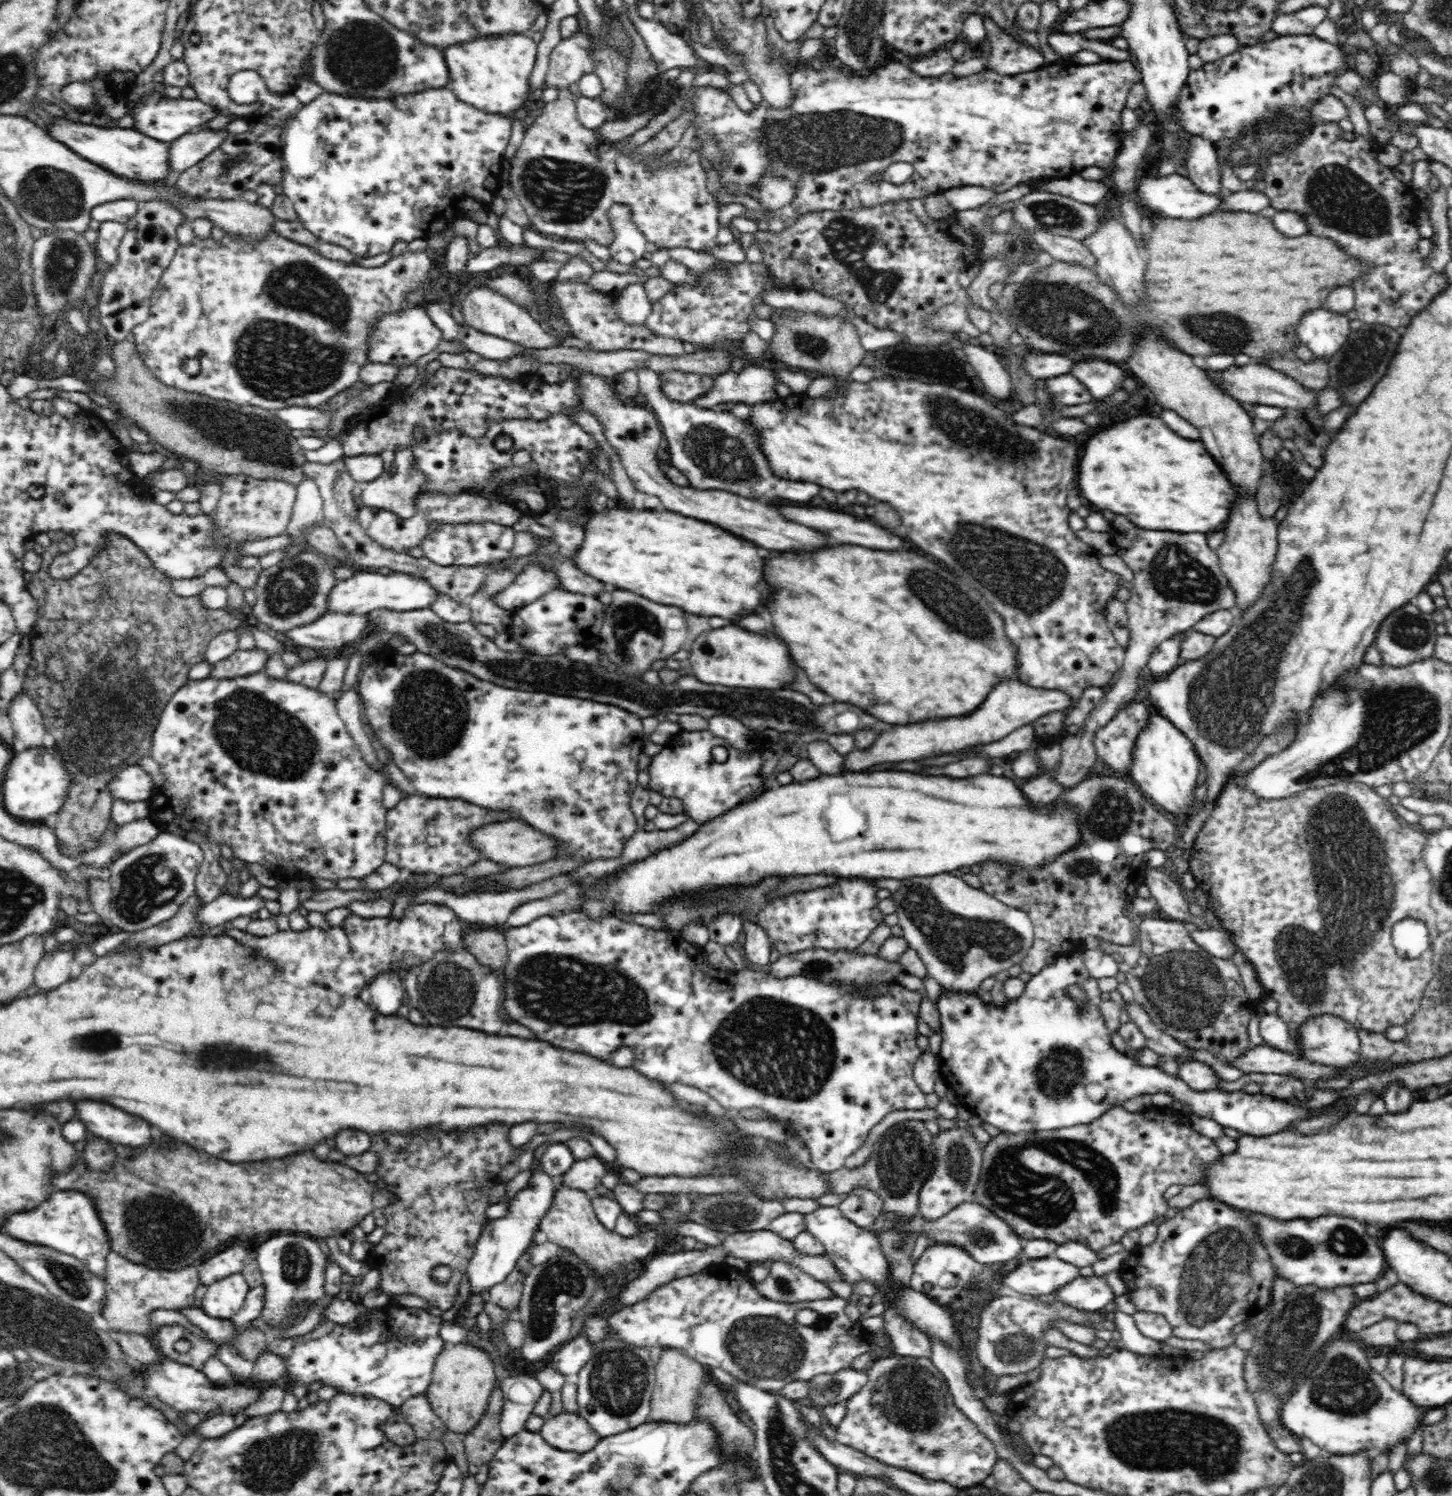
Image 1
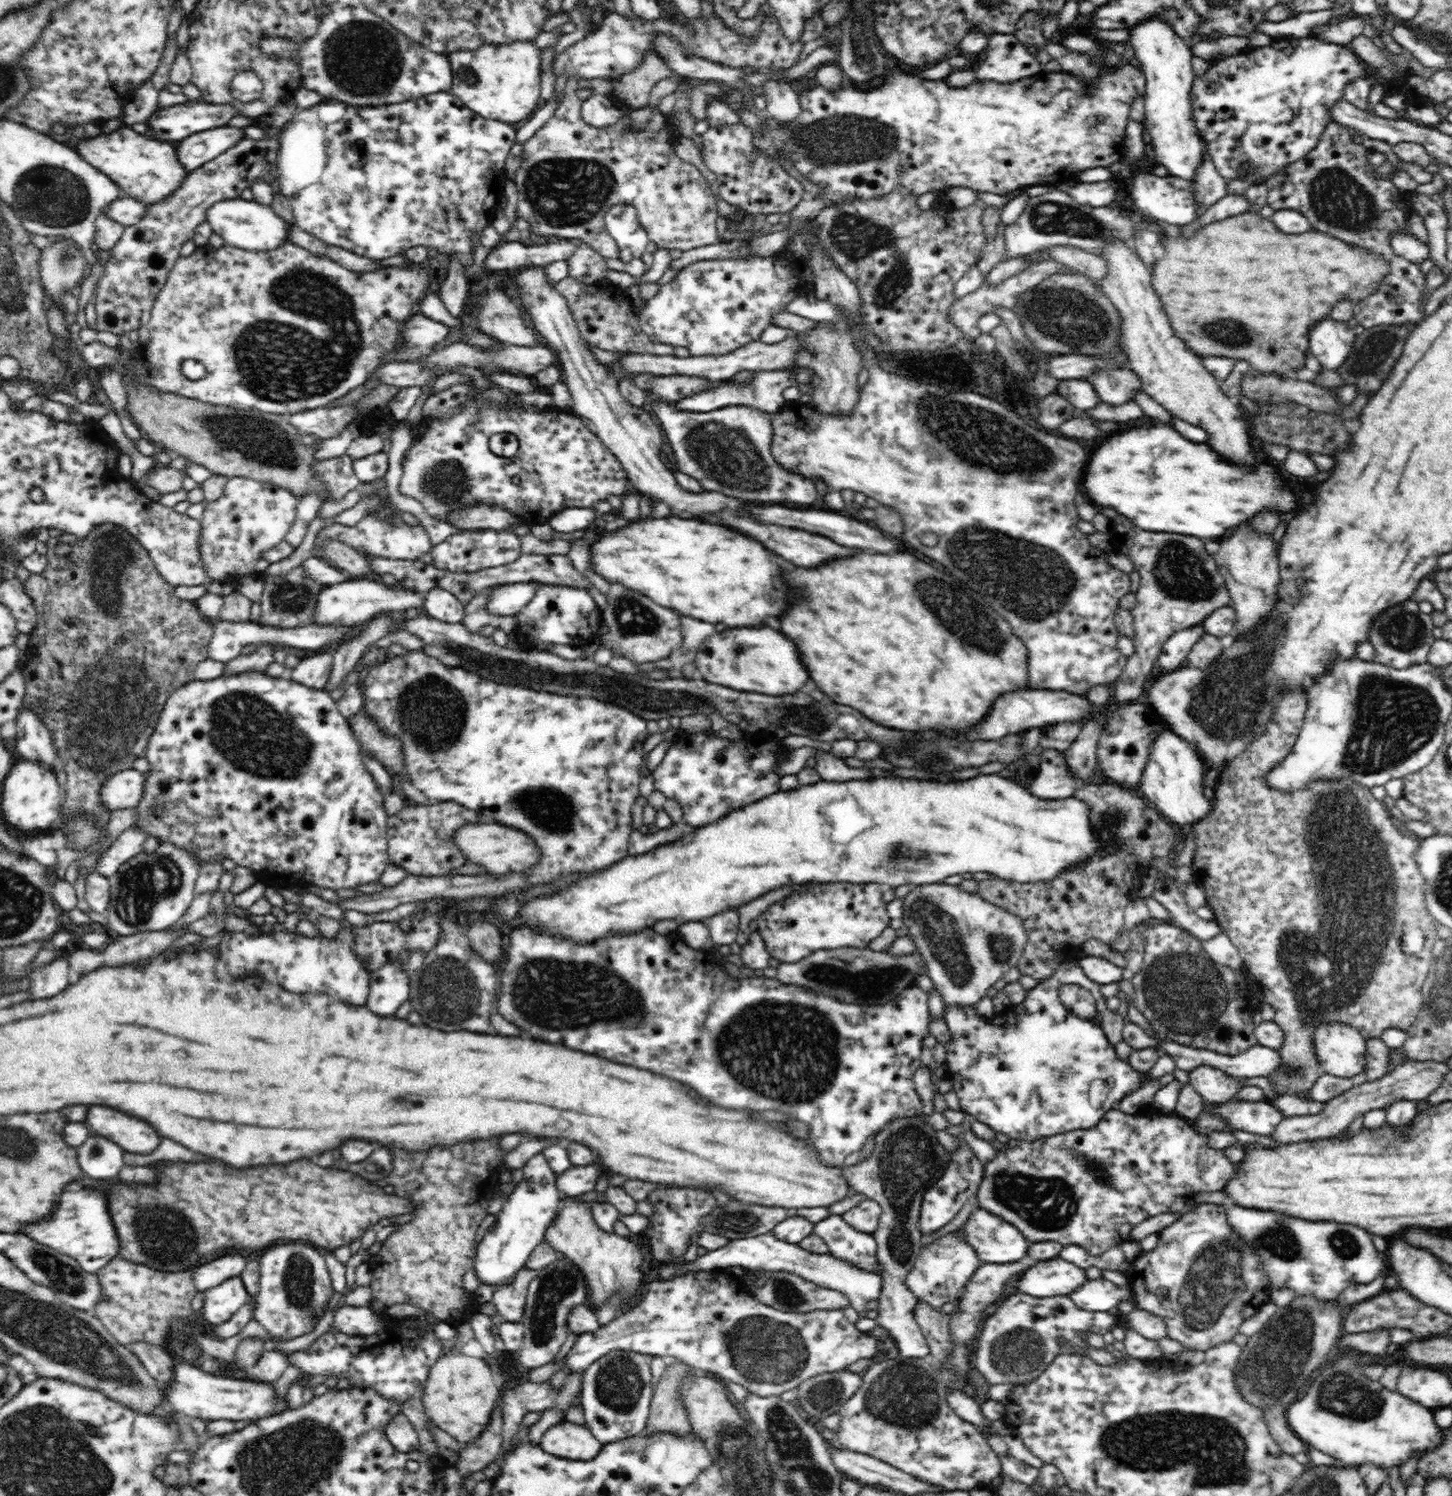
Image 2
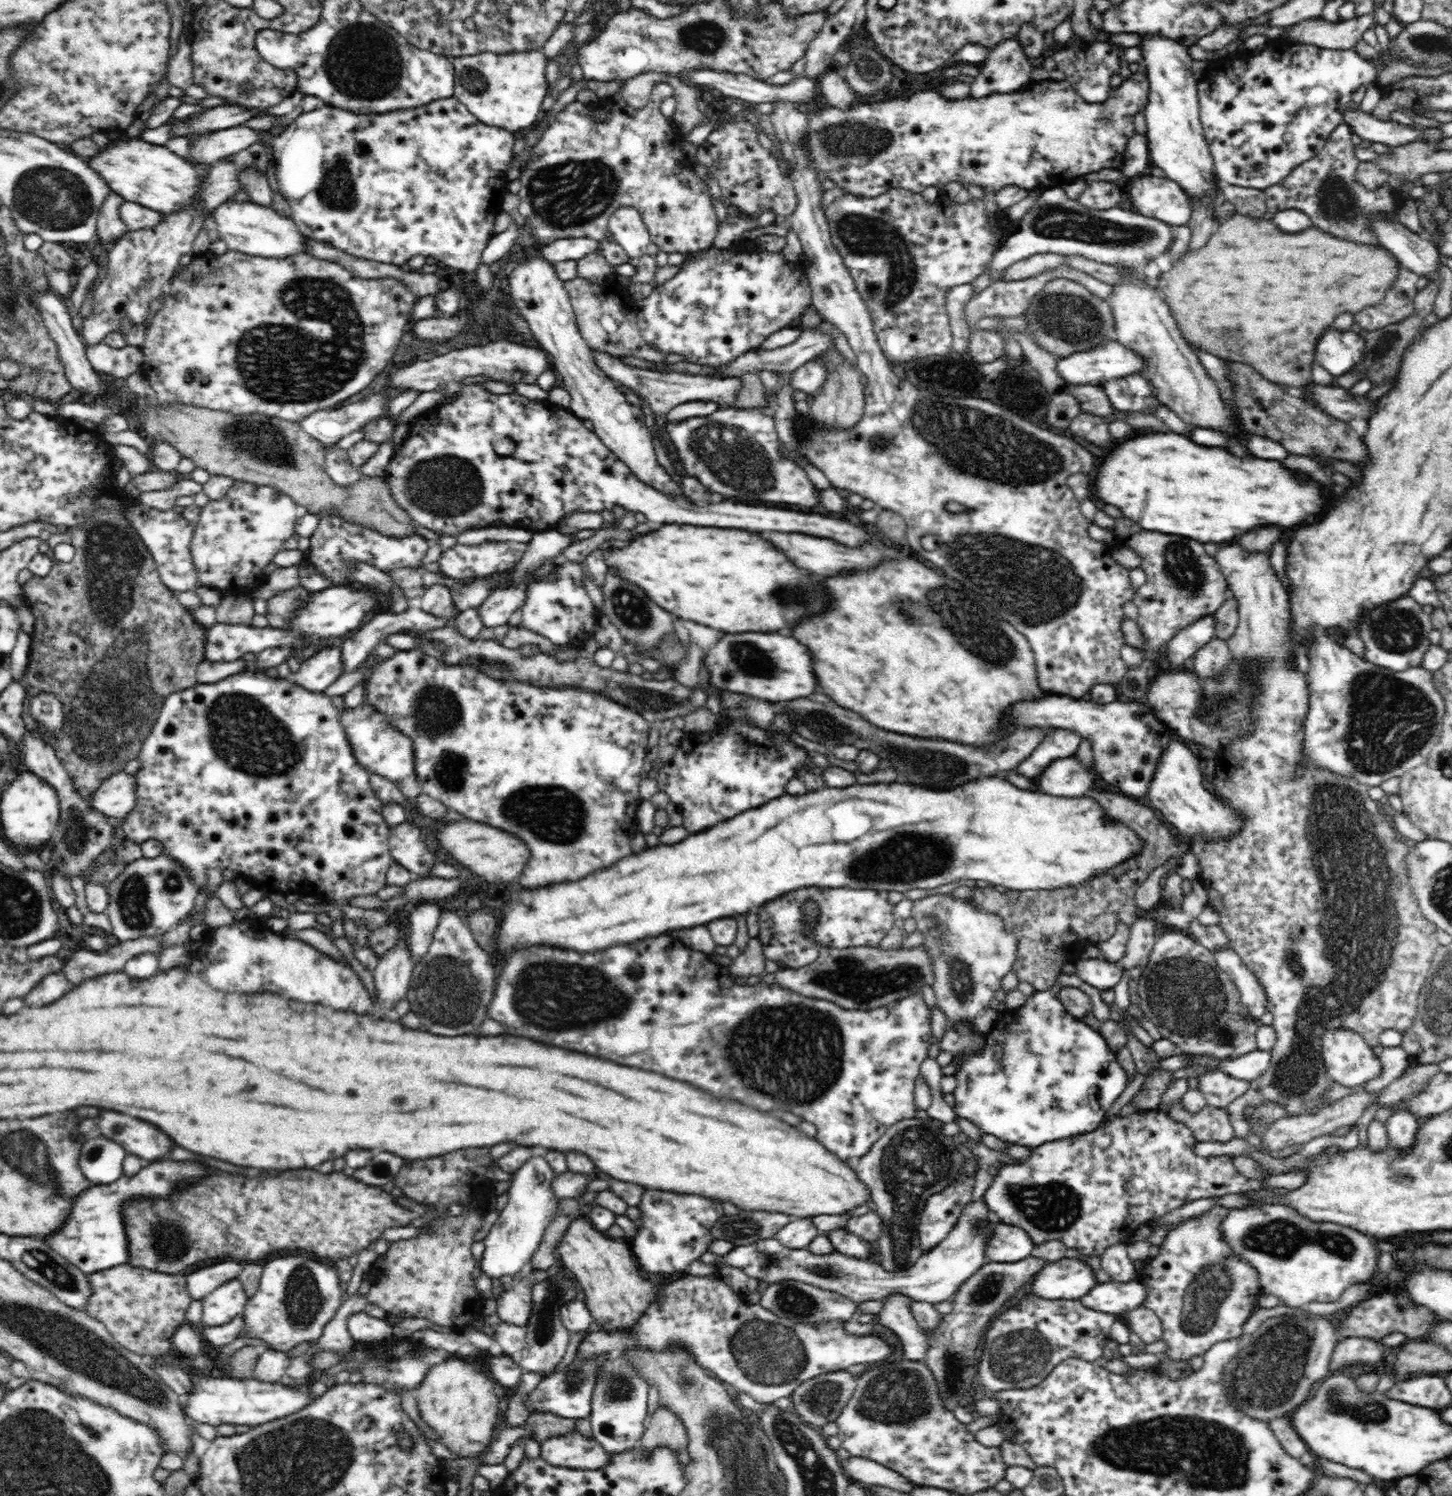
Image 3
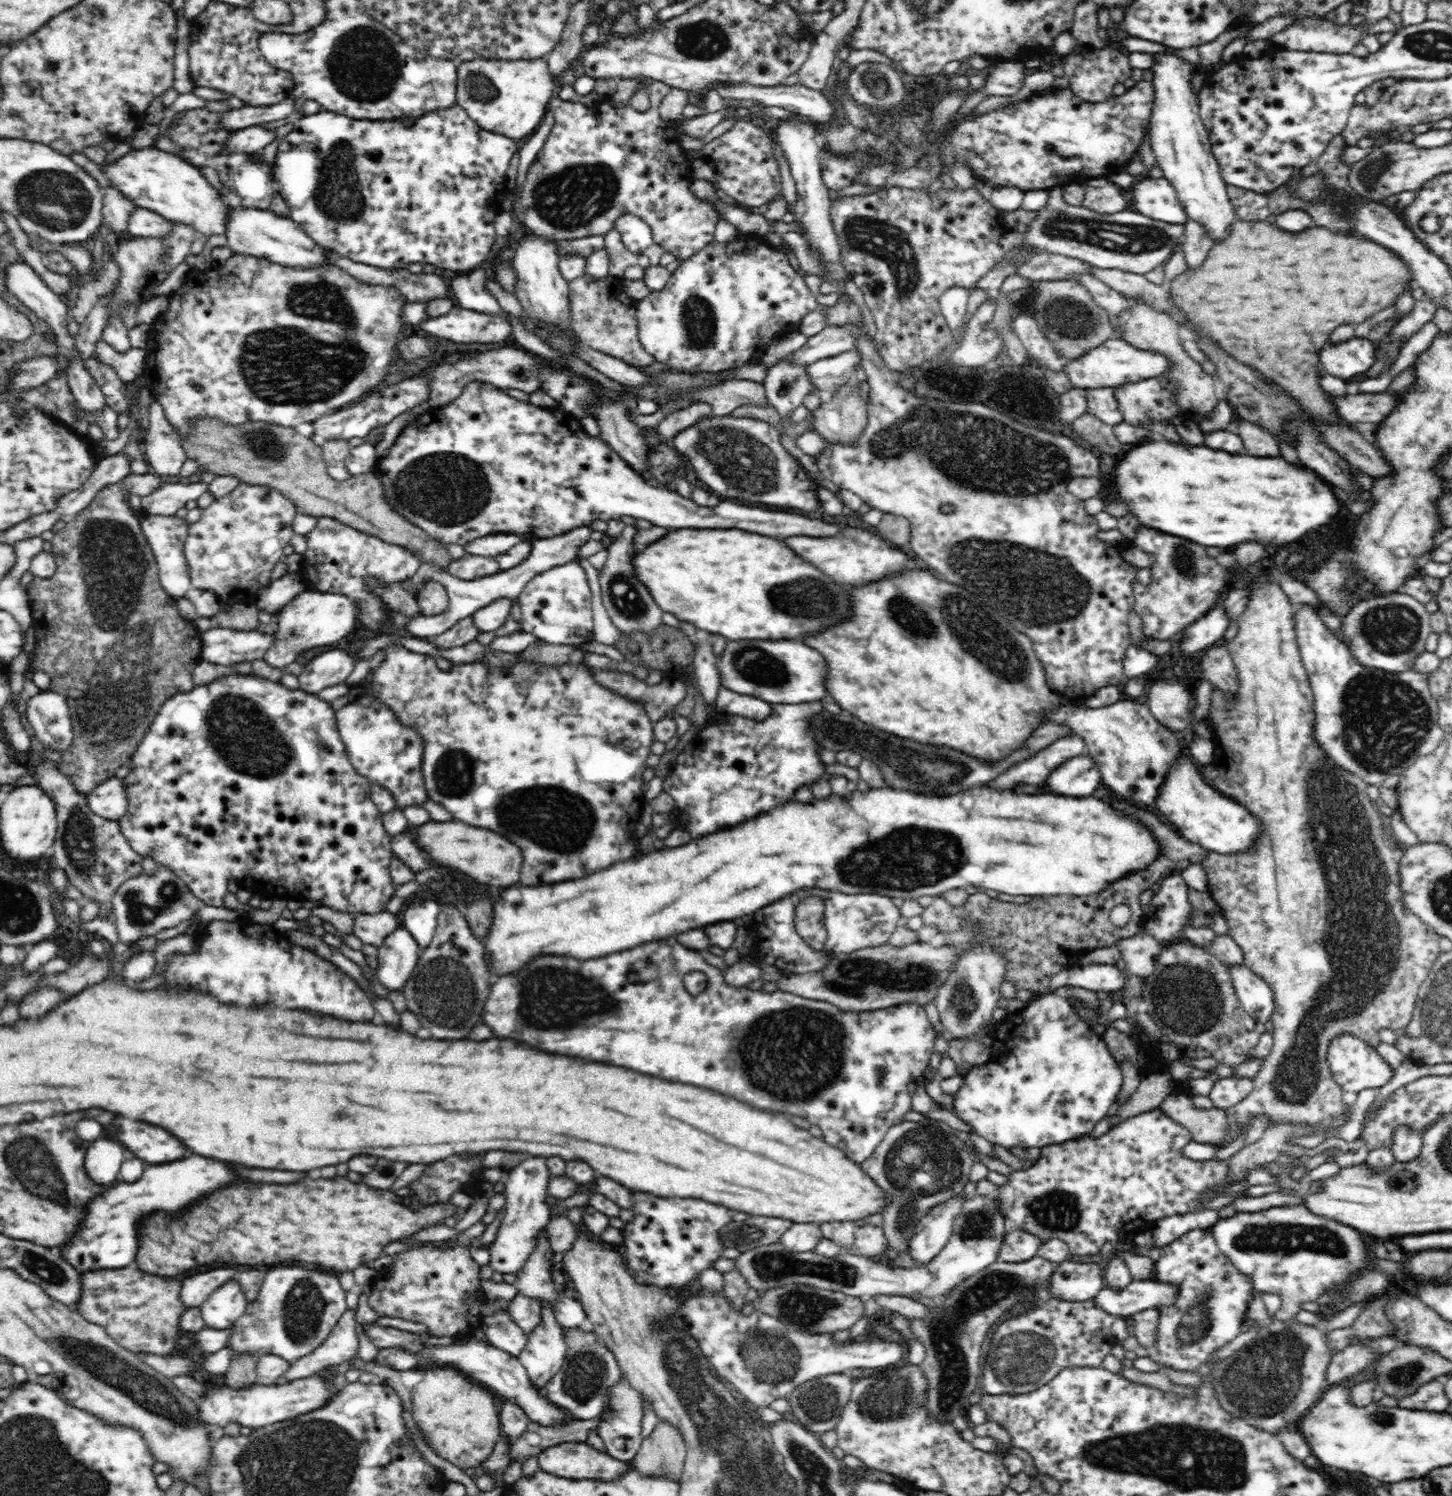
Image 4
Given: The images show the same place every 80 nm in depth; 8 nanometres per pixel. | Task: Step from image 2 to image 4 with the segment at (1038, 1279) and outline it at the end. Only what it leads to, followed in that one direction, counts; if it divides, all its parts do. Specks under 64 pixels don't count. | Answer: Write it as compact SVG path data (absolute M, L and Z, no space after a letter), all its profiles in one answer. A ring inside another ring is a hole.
M1064 1260L1057 1264L1050 1283L1050 1293L1054 1298L1072 1302L1092 1300L1108 1285L1105 1278L1105 1266L1101 1263Z

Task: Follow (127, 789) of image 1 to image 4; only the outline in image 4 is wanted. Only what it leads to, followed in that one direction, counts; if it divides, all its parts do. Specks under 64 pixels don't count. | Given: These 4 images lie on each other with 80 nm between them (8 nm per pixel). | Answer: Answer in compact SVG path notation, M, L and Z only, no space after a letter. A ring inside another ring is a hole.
M115 775L96 786L85 799L94 814L110 821L120 820L128 808L124 780L118 779Z

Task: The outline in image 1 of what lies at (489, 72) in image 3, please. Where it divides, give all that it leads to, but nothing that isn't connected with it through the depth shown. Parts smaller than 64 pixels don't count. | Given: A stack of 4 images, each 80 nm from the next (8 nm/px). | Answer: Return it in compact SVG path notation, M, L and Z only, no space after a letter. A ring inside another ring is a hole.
M527 34L486 36L442 49L448 65L447 87L462 101L488 114L513 118L530 102L530 72L537 44Z

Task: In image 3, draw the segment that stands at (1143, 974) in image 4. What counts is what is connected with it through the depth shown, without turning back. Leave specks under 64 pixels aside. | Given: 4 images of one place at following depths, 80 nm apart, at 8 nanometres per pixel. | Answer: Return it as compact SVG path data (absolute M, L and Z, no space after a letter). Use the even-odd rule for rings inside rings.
M1149 916L1138 918L1131 927L1125 956L1118 961L1118 964L1126 969L1136 968L1136 966L1144 968L1148 964L1149 954L1154 948L1157 934L1152 918Z

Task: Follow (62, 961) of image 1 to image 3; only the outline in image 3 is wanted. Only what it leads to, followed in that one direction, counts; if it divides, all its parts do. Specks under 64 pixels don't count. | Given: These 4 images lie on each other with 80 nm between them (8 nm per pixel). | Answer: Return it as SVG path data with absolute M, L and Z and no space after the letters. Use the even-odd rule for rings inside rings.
M63 970L56 974L46 974L26 996L23 997L25 1006L46 1006L54 1000L62 998L70 989L69 982Z

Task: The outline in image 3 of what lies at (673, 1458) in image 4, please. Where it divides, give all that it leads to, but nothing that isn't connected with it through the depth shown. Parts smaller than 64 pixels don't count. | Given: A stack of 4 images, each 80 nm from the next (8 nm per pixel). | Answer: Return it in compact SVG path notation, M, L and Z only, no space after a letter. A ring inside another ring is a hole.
M659 1404L656 1413L647 1419L638 1447L643 1450L644 1456L648 1456L658 1446L669 1448L673 1452L684 1452L687 1444L688 1435L682 1421Z

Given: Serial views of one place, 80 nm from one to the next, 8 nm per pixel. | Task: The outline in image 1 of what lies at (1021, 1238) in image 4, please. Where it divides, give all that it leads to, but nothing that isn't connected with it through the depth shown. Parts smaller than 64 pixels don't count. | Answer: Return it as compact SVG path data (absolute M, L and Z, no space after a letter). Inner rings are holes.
M972 1202L960 1204L949 1214L938 1218L938 1220L927 1220L920 1214L912 1216L912 1220L903 1220L903 1217L896 1213L884 1213L878 1215L874 1224L870 1226L870 1231L874 1234L885 1230L896 1229L896 1231L910 1231L910 1233L928 1234L930 1244L946 1243L950 1245L960 1245L979 1266L997 1265L998 1263L1008 1262L1020 1256L1022 1252L1023 1240L1014 1232L1014 1229L1004 1222L998 1215L993 1214L984 1206Z

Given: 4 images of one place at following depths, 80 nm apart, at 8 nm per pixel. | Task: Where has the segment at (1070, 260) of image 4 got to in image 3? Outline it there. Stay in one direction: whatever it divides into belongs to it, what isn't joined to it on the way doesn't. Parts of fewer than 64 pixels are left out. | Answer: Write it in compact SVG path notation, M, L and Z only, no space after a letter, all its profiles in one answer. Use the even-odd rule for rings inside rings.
M1052 253L1035 254L1030 258L1014 262L1010 268L1006 268L1001 280L1024 280L1032 278L1036 274L1042 274L1046 270L1054 270L1054 268L1064 265L1066 265L1064 255Z

